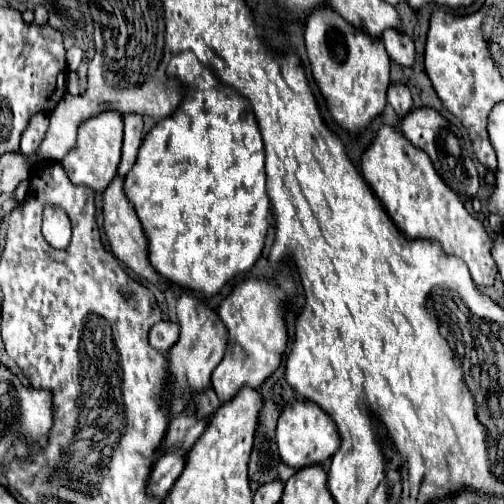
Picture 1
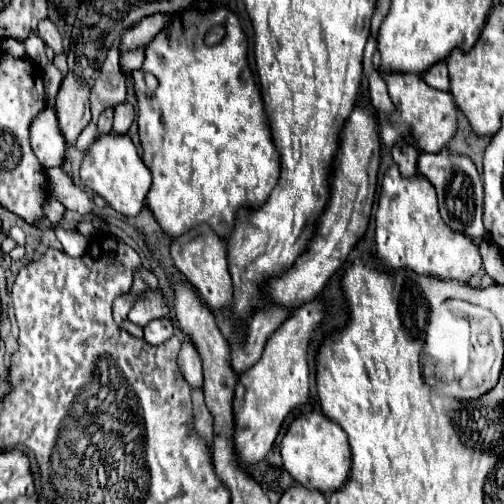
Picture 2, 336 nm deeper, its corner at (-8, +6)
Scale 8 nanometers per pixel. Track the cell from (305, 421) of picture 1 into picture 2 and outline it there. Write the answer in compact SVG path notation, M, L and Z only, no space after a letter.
M310 411L294 419L282 439L280 453L282 453L282 465L292 475L292 479L312 491L332 493L334 489L340 489L344 481L348 481L350 445L346 433L340 429L340 425L336 425L322 413Z

